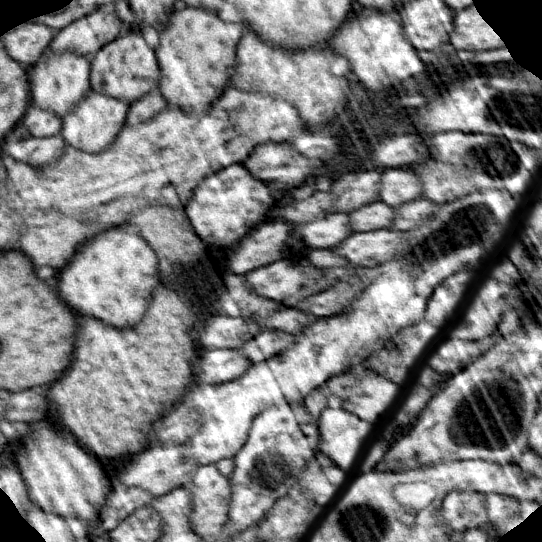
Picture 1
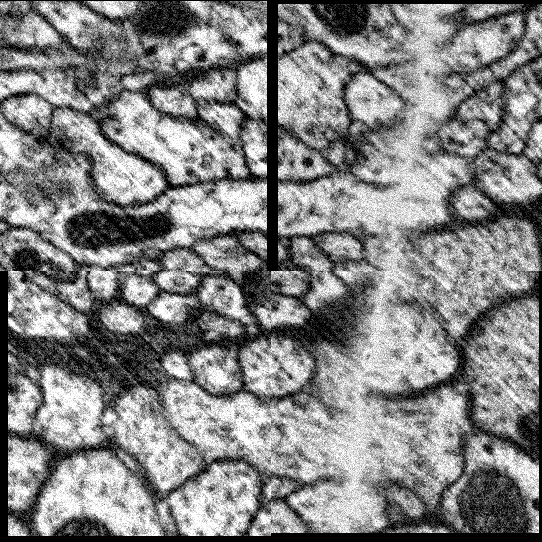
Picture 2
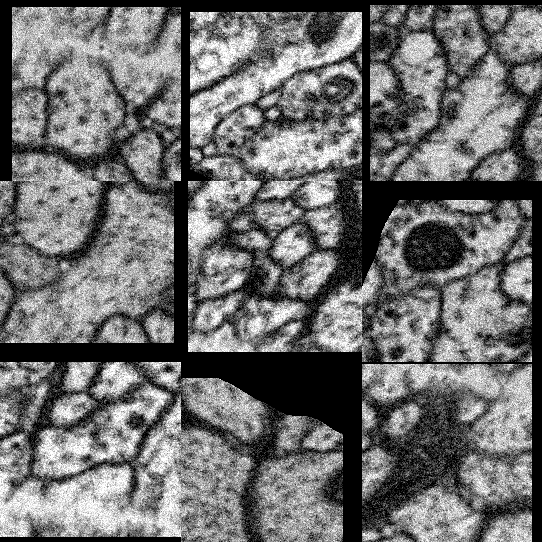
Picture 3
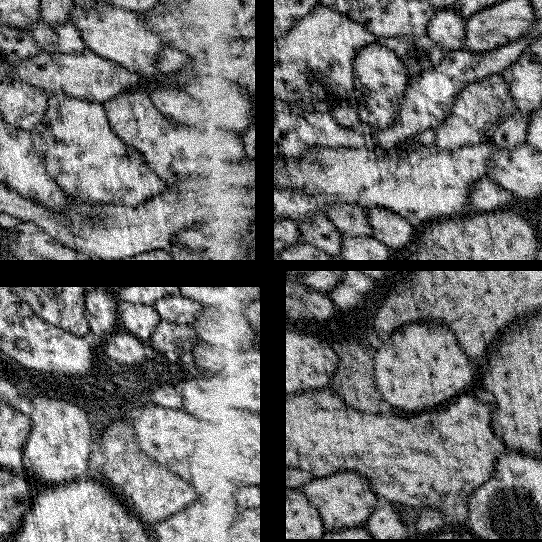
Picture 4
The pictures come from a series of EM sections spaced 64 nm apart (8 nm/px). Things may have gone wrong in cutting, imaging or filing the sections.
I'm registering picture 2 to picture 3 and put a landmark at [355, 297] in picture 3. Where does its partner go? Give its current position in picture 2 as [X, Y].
[290, 363]

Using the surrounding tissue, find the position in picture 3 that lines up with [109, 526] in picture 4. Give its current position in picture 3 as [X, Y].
[21, 178]

